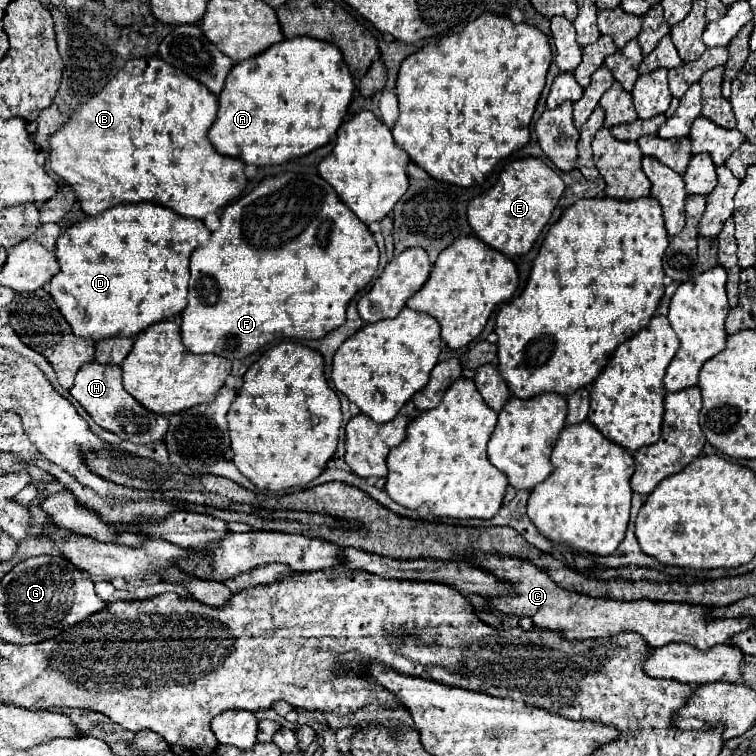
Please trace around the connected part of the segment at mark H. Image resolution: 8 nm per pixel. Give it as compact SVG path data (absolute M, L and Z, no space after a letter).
M89 362L87 366L83 366L83 370L77 372L75 384L69 392L83 406L83 410L95 420L95 424L117 434L121 440L129 440L133 444L151 444L159 442L169 428L169 420L165 416L149 412L131 394L125 392L121 384L119 366L103 366L99 362Z

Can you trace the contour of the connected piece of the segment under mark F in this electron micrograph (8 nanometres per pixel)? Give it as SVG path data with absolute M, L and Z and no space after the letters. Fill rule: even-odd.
M285 172L279 176L265 178L257 188L253 188L249 194L235 200L233 204L229 204L223 210L221 226L211 234L207 244L199 246L191 254L191 266L189 266L191 268L191 280L189 280L191 298L189 298L187 308L183 310L183 324L181 324L183 344L193 354L217 354L227 360L241 360L267 344L277 344L277 342L283 342L289 338L319 340L319 338L327 336L331 330L339 328L347 320L345 312L347 312L351 298L371 282L371 278L377 272L377 262L379 262L379 248L375 244L373 234L369 232L369 228L363 222L359 222L359 218L355 218L355 214L351 214L351 210L347 210L347 206L339 200L335 190L321 176Z

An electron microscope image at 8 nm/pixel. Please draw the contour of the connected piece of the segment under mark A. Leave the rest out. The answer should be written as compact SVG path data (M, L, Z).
M299 36L299 38L283 40L283 42L267 48L259 56L253 56L253 58L249 58L245 62L239 62L239 64L235 64L231 68L231 74L227 76L223 94L219 94L219 114L217 114L215 124L209 130L209 140L211 140L211 144L215 146L215 150L219 154L225 154L225 156L231 156L231 158L239 158L241 162L253 164L253 166L273 166L273 164L283 164L283 162L301 158L301 156L313 152L315 148L325 146L331 140L331 136L337 132L337 128L341 126L341 122L343 122L343 118L347 114L347 108L349 108L349 102L351 102L351 96L353 96L353 90L355 90L353 76L351 76L349 66L345 64L345 60L341 56L341 50L337 46L333 46L329 42L321 42L321 40L309 38L309 36Z

